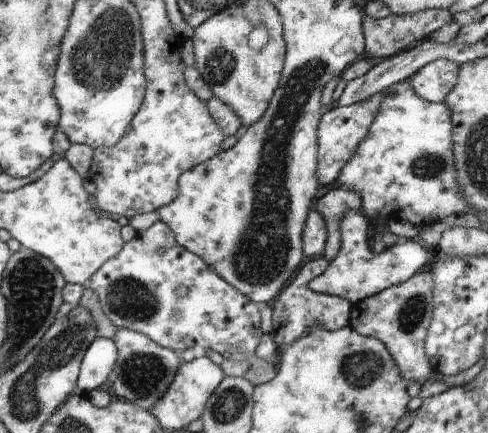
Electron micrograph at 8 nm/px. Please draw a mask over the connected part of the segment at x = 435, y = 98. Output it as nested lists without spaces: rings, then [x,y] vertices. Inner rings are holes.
[[[438,59],[423,66],[409,79],[416,94],[431,103],[442,103],[454,88],[459,65],[448,59]]]

